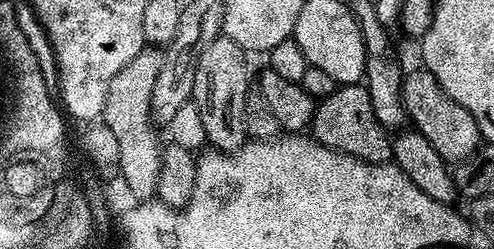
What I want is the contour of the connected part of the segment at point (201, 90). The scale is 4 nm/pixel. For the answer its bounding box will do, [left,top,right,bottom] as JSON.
[192,37,250,153]

